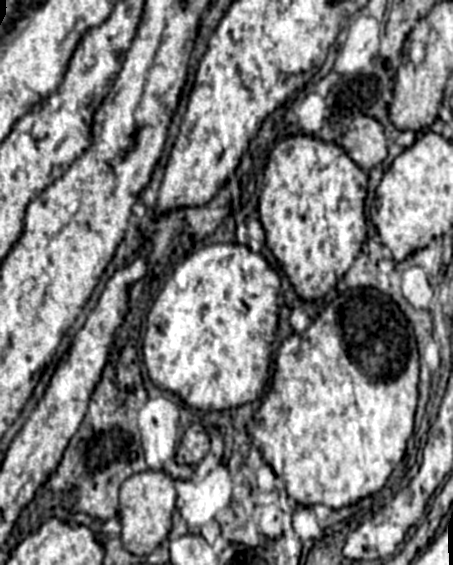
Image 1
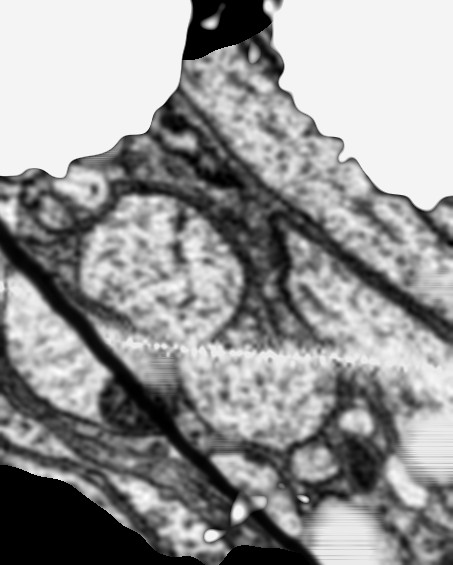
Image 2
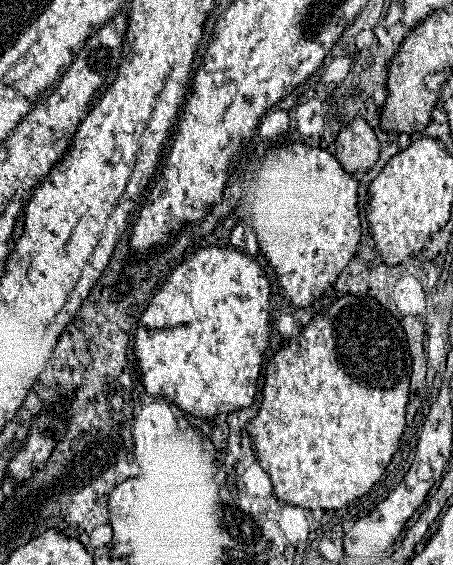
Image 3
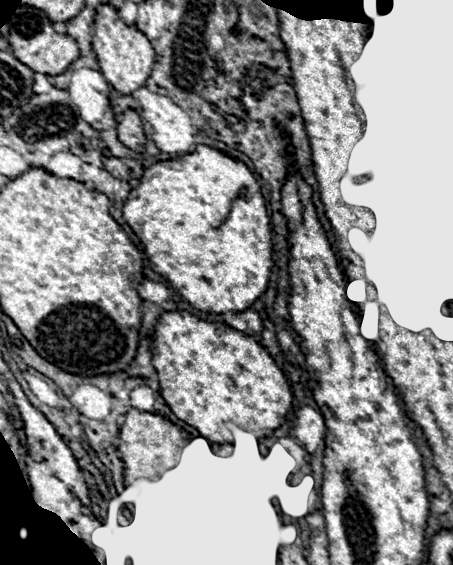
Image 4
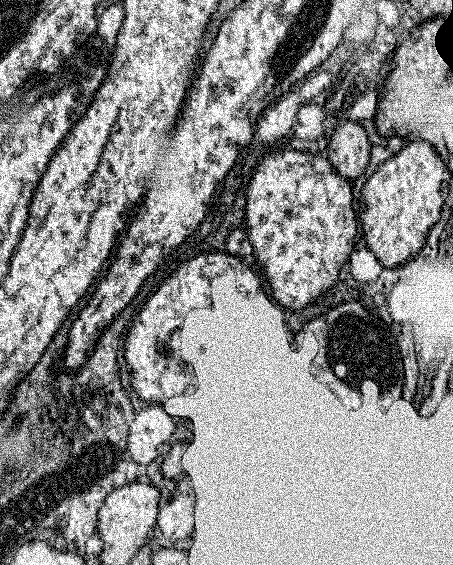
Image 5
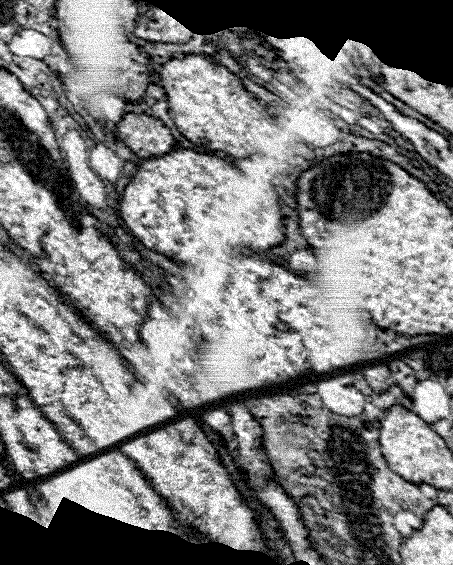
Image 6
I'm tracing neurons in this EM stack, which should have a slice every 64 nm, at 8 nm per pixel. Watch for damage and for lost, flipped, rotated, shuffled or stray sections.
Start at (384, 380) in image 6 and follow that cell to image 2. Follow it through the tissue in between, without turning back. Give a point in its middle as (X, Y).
(52, 215)

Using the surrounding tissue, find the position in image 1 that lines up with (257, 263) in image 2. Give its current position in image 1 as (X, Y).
(186, 243)

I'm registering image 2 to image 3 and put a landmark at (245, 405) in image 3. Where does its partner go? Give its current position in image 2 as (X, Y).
(77, 281)

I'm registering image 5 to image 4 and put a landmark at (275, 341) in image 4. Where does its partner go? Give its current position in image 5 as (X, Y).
(236, 207)

